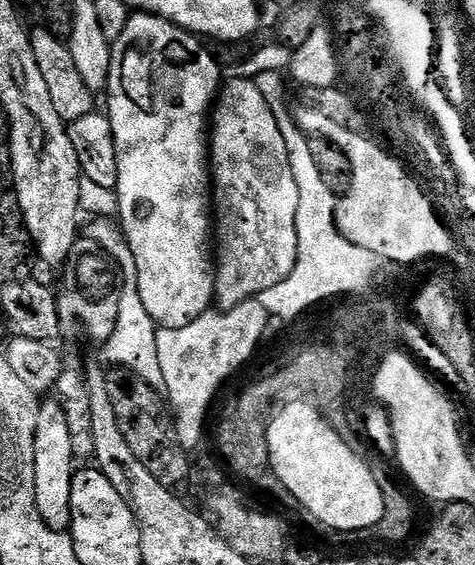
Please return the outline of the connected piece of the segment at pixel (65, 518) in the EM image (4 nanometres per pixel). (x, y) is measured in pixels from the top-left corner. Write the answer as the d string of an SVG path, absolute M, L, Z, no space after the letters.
M44 399L37 414L37 434L33 442L33 486L35 501L41 518L50 528L67 532L71 526L71 491L77 471L77 457L73 454L73 438L69 434L69 422L58 400Z

